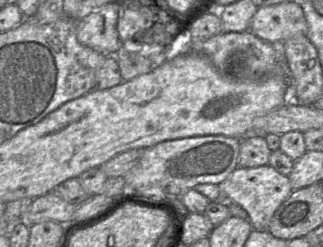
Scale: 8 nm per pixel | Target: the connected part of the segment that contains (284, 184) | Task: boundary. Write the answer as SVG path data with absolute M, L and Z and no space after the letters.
M268 164L253 168L237 167L218 187L223 198L230 199L246 210L252 228L257 231L267 231L275 210L293 191L288 176Z

